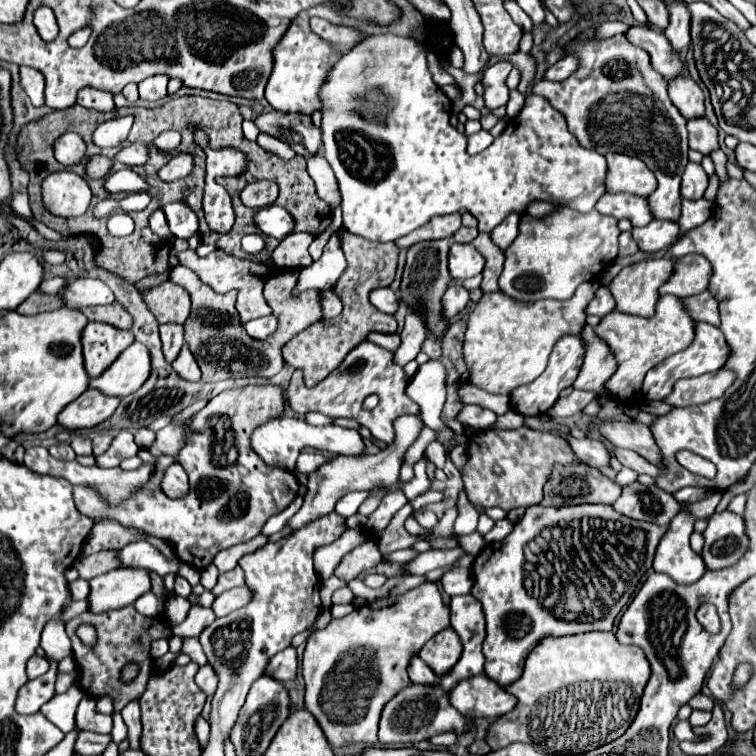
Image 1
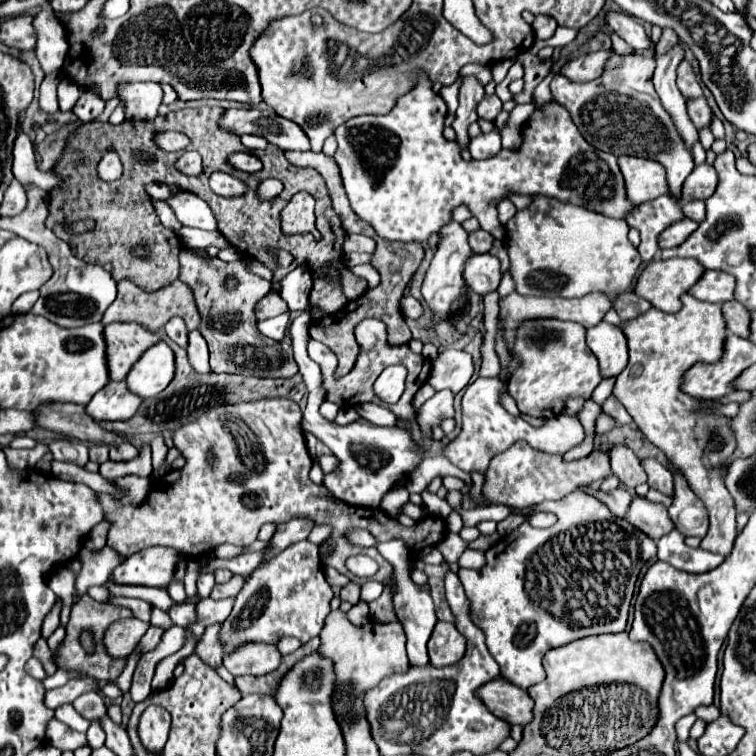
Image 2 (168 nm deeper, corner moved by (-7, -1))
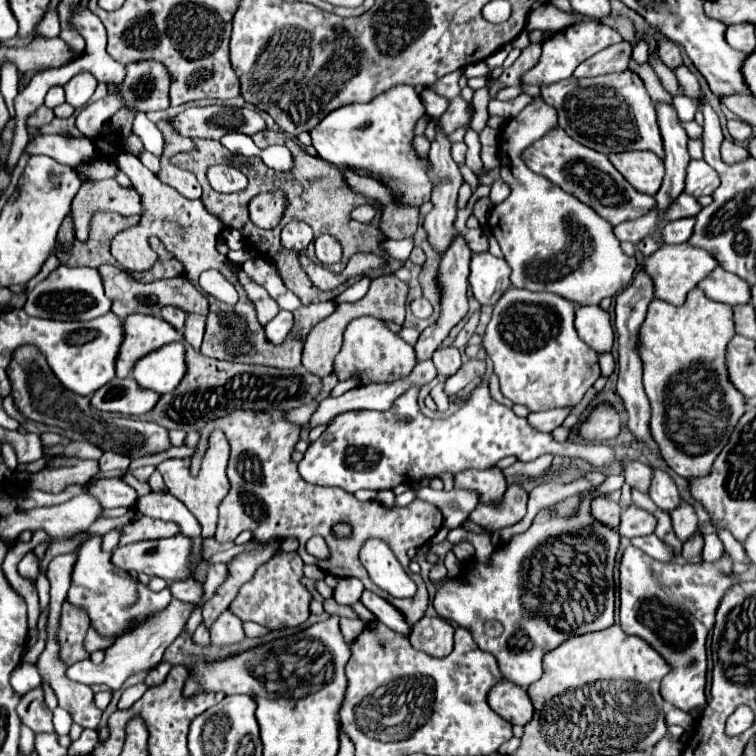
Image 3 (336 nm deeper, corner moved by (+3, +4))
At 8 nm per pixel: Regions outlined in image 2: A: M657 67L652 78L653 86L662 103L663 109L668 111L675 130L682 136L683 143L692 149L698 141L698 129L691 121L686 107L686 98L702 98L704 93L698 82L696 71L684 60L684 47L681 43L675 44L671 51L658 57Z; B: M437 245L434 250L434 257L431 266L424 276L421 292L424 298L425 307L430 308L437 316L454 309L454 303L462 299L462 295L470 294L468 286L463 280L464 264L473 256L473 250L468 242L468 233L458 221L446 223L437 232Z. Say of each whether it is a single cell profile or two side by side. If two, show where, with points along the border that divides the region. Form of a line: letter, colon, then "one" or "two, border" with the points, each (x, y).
A: two, border (684, 61), (675, 69), (675, 84), (685, 98)
B: one

